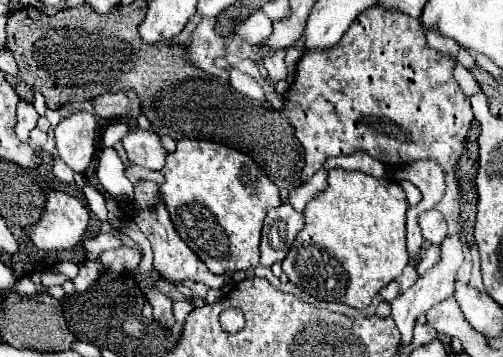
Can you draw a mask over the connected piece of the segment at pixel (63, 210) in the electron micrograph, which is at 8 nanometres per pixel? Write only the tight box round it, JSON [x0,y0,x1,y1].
[30,191,88,249]

